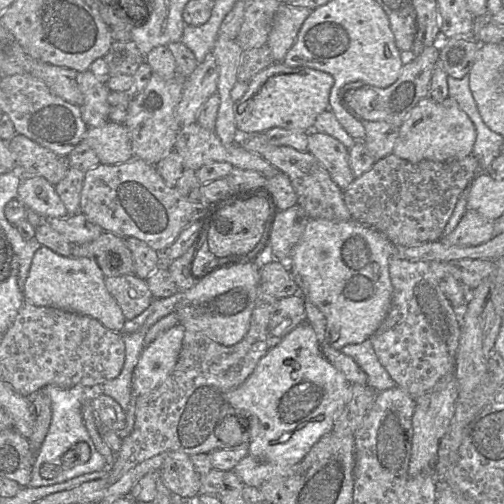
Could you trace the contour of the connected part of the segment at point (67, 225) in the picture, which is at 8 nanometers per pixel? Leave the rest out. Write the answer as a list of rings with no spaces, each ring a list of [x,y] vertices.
[[[80,211],[62,218],[47,218],[45,221],[72,244],[91,242],[104,232]]]

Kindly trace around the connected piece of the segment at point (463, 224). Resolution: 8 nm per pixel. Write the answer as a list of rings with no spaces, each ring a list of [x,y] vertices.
[[[467,210],[457,227],[438,241],[455,246],[477,246],[495,237],[494,221],[475,210]]]

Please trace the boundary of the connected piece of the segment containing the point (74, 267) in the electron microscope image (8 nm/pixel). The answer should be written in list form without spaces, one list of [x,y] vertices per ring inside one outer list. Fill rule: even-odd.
[[[42,246],[33,256],[30,272],[22,291],[25,302],[34,306],[52,307],[89,316],[106,328],[121,332],[126,319],[120,306],[108,292],[105,280],[106,277],[95,260],[65,257]]]

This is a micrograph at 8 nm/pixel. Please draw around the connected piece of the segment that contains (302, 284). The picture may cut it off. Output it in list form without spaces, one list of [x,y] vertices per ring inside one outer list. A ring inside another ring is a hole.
[[[328,219],[309,220],[299,242],[291,251],[290,257],[287,260],[287,264],[292,271],[297,284],[300,287],[300,295],[302,295],[305,300],[312,302],[325,316],[327,325],[325,327],[324,340],[321,343],[321,346],[329,345],[334,349],[340,350],[346,345],[356,344],[367,340],[378,329],[380,324],[385,319],[392,301],[393,287],[389,274],[389,263],[393,258],[395,246],[396,245],[394,243],[392,243],[380,232],[361,224],[354,219],[347,221],[333,221]]]

